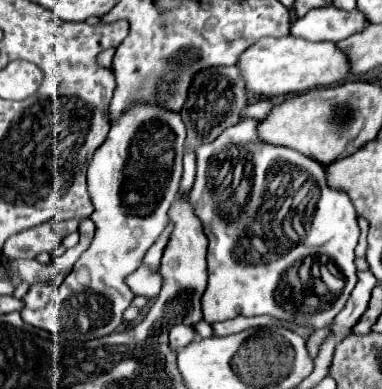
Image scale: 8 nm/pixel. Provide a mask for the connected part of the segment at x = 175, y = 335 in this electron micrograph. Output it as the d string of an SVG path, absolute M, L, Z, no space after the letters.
M174 325L170 329L170 345L176 349L186 347L188 343L192 343L192 339L196 337L196 331L192 325Z

